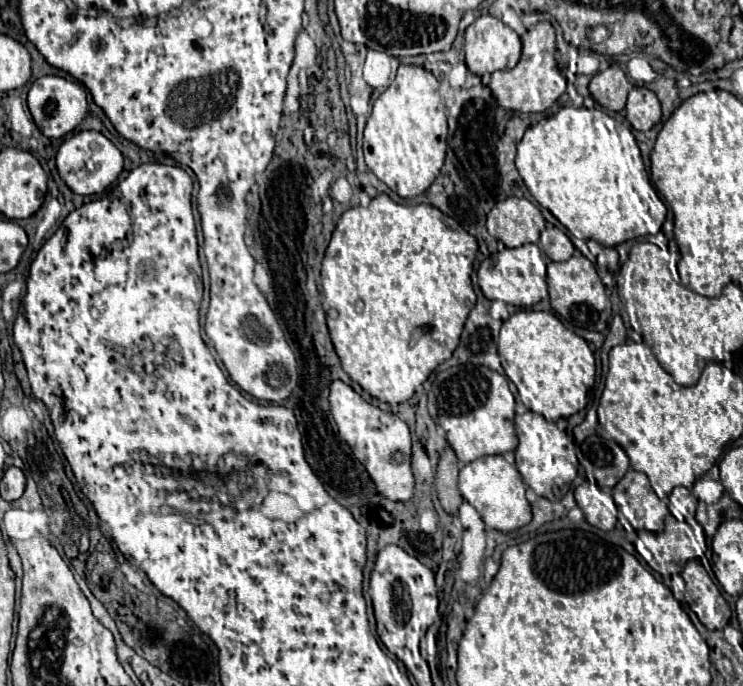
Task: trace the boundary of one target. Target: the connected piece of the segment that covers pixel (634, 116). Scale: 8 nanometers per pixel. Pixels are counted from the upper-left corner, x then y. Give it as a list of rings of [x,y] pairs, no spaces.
[[[634,86],[628,94],[626,118],[636,130],[650,130],[660,122],[660,102],[652,90],[646,86]]]

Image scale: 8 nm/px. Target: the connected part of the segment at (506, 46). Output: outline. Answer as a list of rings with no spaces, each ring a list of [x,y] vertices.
[[[480,16],[476,18],[464,34],[464,52],[466,52],[466,66],[472,74],[482,76],[486,72],[496,72],[496,70],[510,70],[516,66],[520,60],[520,36],[510,30],[506,24],[502,24],[494,16]]]

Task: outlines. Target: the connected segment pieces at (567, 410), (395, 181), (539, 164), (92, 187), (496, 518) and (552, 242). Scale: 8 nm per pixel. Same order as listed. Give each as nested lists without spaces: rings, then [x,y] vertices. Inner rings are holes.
[[[534,310],[514,312],[502,324],[498,354],[500,354],[504,374],[514,382],[522,404],[526,408],[530,408],[532,412],[542,414],[546,420],[556,422],[558,418],[568,418],[586,408],[588,388],[594,384],[594,376],[596,376],[596,362],[594,362],[592,350],[588,348],[584,338],[580,338],[572,330],[568,330],[554,314],[534,312]]]
[[[426,55],[414,56],[410,59],[410,64],[400,64],[398,74],[394,82],[378,96],[374,102],[374,110],[366,122],[364,128],[364,158],[368,168],[398,196],[402,198],[414,198],[430,188],[430,184],[436,180],[440,174],[440,168],[444,164],[446,156],[446,114],[444,114],[444,104],[438,94],[438,80],[434,78],[432,72],[420,68],[427,61]]]
[[[562,108],[558,114],[550,118],[542,118],[536,126],[530,126],[516,154],[516,168],[534,196],[534,200],[548,208],[566,230],[582,240],[596,240],[602,246],[616,246],[626,240],[658,234],[661,231],[668,239],[673,239],[674,224],[666,220],[667,209],[658,198],[656,190],[650,184],[650,176],[642,160],[641,152],[627,123],[624,126],[610,118],[604,110],[588,110],[588,108]]]
[[[82,130],[78,134],[74,134],[72,138],[68,138],[56,154],[56,168],[60,178],[68,184],[68,188],[74,194],[82,194],[82,196],[90,196],[90,194],[100,194],[104,192],[122,172],[124,168],[124,156],[120,154],[120,150],[100,132],[90,132],[90,130]]]
[[[482,456],[474,462],[468,462],[460,470],[458,486],[460,486],[460,494],[464,496],[464,500],[470,502],[482,516],[484,524],[494,530],[512,532],[512,530],[526,526],[532,520],[530,504],[524,496],[526,488],[524,488],[522,476],[516,470],[516,466],[508,464],[502,456]]]
[[[546,228],[542,234],[540,234],[540,240],[538,240],[538,246],[540,250],[544,250],[548,254],[550,260],[554,262],[564,262],[572,256],[574,252],[574,246],[570,242],[570,238],[558,230],[558,228]]]

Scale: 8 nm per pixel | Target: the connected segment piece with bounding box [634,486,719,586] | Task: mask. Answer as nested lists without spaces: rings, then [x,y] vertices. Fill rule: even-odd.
[[[676,487],[668,497],[669,515],[665,519],[665,527],[663,533],[652,533],[646,530],[637,532],[637,539],[634,546],[645,562],[663,578],[670,577],[680,573],[680,565],[674,562],[677,558],[686,563],[688,560],[698,560],[706,569],[714,583],[719,586],[711,567],[711,563],[706,556],[708,545],[706,536],[701,525],[696,521],[695,514],[697,508],[697,499],[691,490],[684,487]]]

